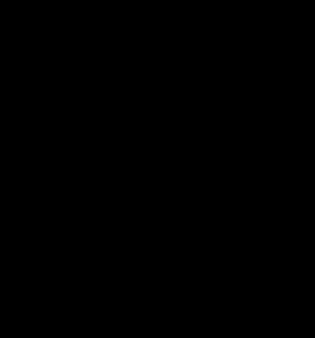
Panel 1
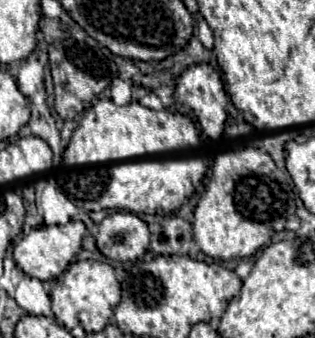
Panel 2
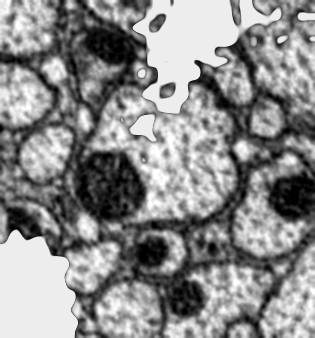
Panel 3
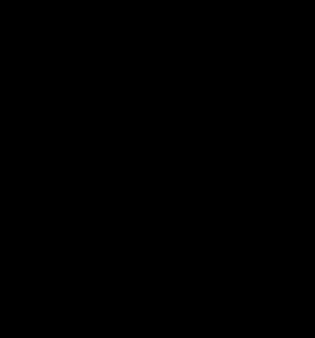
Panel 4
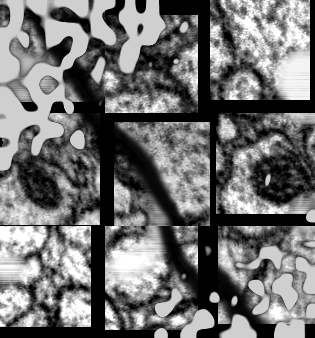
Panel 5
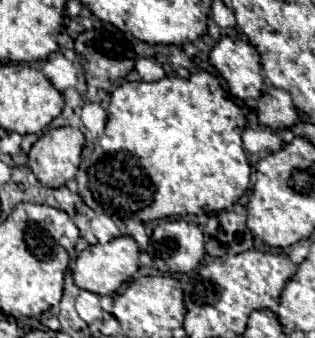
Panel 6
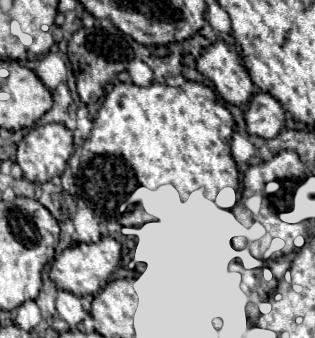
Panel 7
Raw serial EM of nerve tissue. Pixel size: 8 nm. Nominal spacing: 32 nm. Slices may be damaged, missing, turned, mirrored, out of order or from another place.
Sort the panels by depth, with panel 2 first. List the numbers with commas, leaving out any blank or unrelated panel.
2, 5, 7, 3, 6

